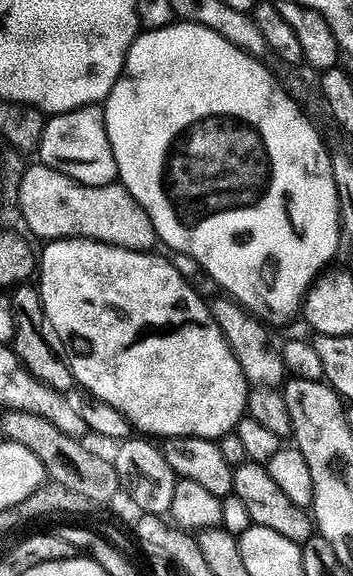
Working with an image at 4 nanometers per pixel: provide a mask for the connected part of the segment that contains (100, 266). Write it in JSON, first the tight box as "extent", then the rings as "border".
{"extent":[36,240,248,441],"border":[[[52,240],[43,248],[46,249],[42,254],[40,252],[36,267],[36,287],[42,299],[42,315],[45,323],[50,323],[51,330],[62,339],[62,344],[66,347],[64,359],[69,364],[74,375],[74,383],[79,389],[91,392],[96,398],[108,402],[108,406],[116,406],[116,410],[120,410],[120,414],[124,414],[139,433],[149,434],[154,438],[199,436],[217,441],[224,433],[237,429],[238,424],[247,415],[248,383],[245,374],[228,341],[225,340],[220,326],[213,320],[209,303],[198,297],[195,285],[185,280],[180,270],[176,270],[176,266],[172,266],[165,255],[154,256],[153,251],[133,252],[131,248],[118,248],[114,244],[102,244],[98,240]]]}

